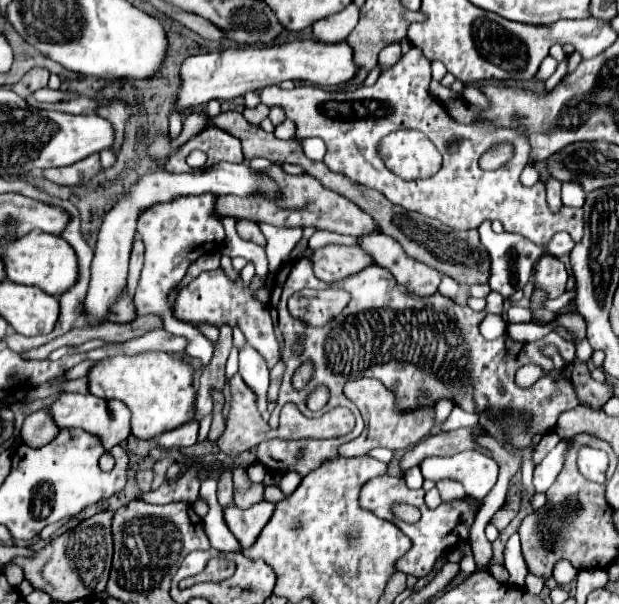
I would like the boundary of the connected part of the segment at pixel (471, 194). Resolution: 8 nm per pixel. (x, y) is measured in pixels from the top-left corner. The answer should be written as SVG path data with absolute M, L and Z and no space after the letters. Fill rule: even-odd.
M411 47L391 69L381 73L375 85L359 87L351 93L333 93L313 85L297 85L291 91L277 87L263 87L259 93L261 103L279 105L287 119L297 123L299 133L295 139L321 137L327 145L323 163L337 173L343 173L355 183L381 191L391 203L417 211L425 217L439 219L441 223L467 231L477 229L485 219L497 219L505 231L519 233L533 243L547 243L557 231L567 231L575 241L583 237L583 209L563 207L557 215L547 209L543 183L523 187L519 175L529 159L529 143L513 129L493 129L489 123L479 121L471 125L457 123L447 115L439 101L429 93L431 65L421 49ZM397 129L423 131L443 155L443 167L431 179L405 181L393 175L377 155L381 137ZM499 143L513 145L513 157L495 171L481 171L479 157Z

